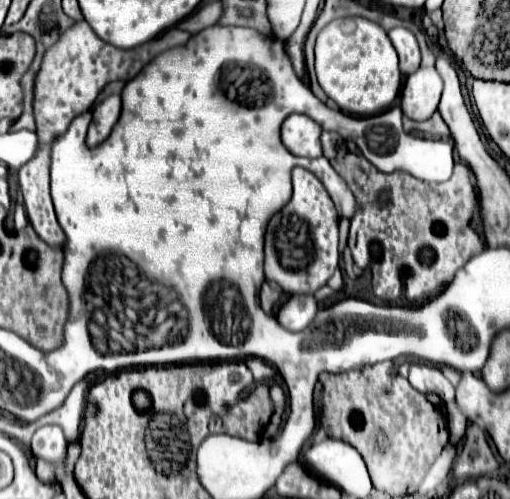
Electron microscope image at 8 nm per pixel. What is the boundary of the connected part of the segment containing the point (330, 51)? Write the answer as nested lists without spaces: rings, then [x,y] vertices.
[[[344,17],[330,21],[316,39],[316,75],[318,83],[324,89],[324,93],[336,101],[336,105],[344,113],[354,113],[360,117],[376,115],[386,111],[386,107],[392,105],[392,101],[398,96],[400,85],[402,85],[402,73],[398,69],[398,55],[394,51],[394,45],[390,43],[386,31],[364,17]]]

